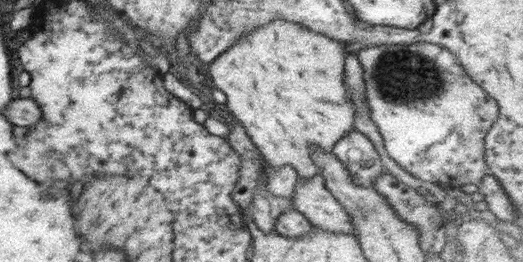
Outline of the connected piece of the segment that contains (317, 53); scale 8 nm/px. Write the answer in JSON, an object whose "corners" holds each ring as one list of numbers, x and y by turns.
{"corners":[[273,19,255,30,246,32,226,51,209,64,214,89,226,95,229,111,245,129,252,143,261,151,265,163,273,168,286,164,298,172,300,178,321,175,311,153,314,148,333,152,333,147,354,127,354,108,351,95,344,86,346,49,342,43,285,19]]}

